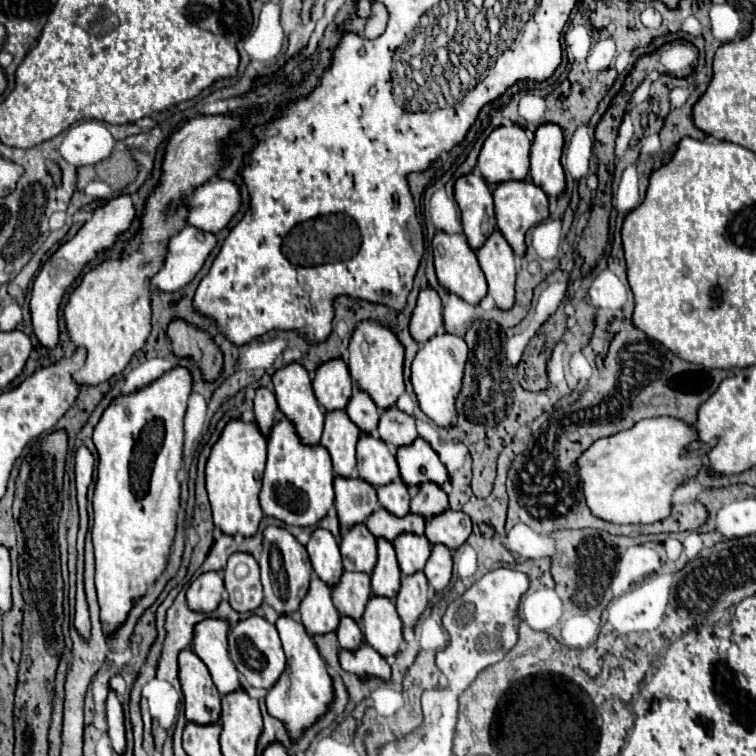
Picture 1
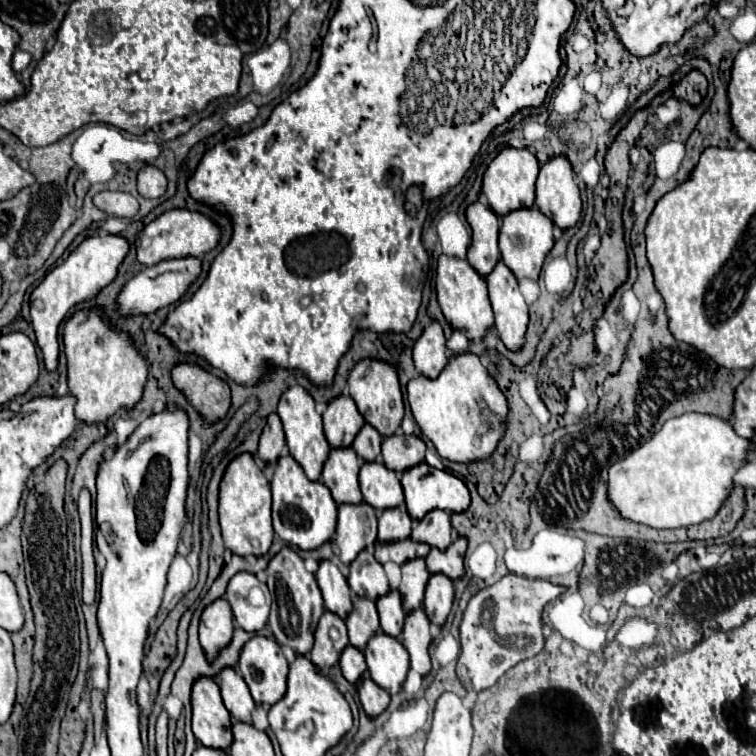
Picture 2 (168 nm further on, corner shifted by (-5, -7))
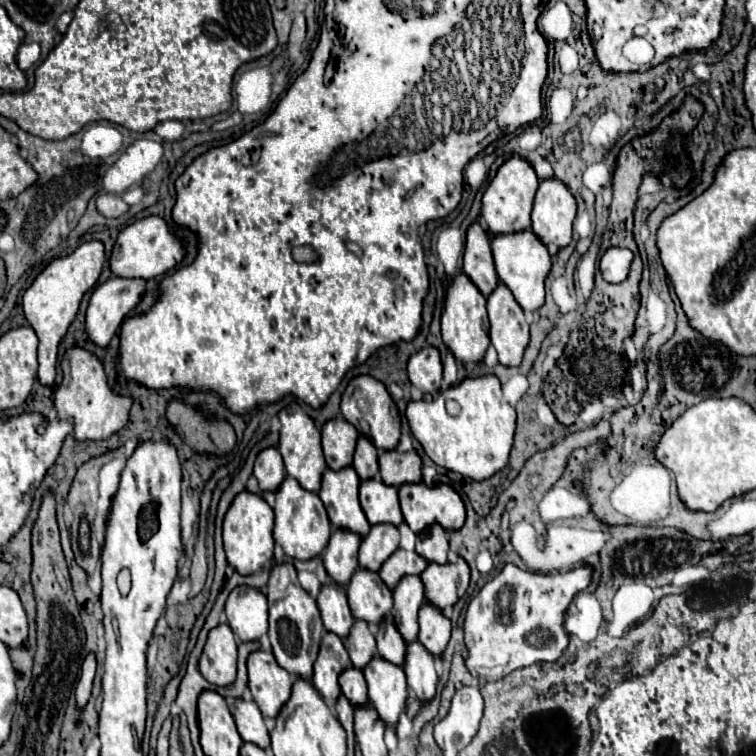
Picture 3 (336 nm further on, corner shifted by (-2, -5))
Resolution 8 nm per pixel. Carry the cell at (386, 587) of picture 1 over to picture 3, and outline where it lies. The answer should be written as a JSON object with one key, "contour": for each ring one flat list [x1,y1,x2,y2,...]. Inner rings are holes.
{"contour":[[386,617,376,631,376,643,380,657,402,665,404,663,404,639,400,637,400,631,396,629,396,623,392,617]]}

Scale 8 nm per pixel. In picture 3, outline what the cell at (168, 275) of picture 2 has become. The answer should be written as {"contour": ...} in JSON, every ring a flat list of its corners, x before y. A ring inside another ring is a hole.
{"contour":[[112,277,102,283,90,299,86,313,86,331,98,347,106,347,120,329,126,315,142,301,146,279]]}

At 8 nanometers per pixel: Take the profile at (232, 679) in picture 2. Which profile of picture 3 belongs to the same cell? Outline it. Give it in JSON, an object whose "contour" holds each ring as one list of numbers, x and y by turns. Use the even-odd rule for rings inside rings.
{"contour":[[242,697,234,699,234,719,238,733,244,741,256,743,258,747,266,749,270,745,268,741,268,729,264,725,264,717,254,701,244,701]]}

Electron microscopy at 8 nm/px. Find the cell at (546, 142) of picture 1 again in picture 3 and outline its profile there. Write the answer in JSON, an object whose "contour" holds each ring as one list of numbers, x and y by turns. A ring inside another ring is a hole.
{"contour":[[558,177,542,179,532,209,532,229,546,243,566,247,572,241,576,199]]}

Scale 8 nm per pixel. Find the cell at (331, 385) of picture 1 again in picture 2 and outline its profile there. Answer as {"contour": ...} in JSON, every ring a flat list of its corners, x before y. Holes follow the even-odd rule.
{"contour":[[339,395,337,399,333,399,323,413,325,437,331,449,351,447,355,435,363,425,365,419,357,411,353,399,347,395]]}

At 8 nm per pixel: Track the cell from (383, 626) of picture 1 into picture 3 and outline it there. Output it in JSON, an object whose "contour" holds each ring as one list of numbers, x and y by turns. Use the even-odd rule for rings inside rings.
{"contour":[[374,655,364,667,364,677,368,683,368,699,380,713,380,719,386,727,396,727,408,695,404,669,380,655]]}

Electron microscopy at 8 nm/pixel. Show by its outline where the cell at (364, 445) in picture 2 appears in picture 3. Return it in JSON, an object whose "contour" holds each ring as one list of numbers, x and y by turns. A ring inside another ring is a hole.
{"contour":[[364,435,358,437,352,467,356,469,356,473,358,473,360,479,378,477,378,449]]}

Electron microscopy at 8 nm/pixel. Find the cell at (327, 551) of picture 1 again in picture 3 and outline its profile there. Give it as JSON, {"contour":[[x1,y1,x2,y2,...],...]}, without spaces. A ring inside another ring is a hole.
{"contour":[[326,583,320,587,316,601,322,613,324,629,340,637,346,637,350,627,354,625,354,617,350,613,350,605,348,605,344,591,334,583]]}

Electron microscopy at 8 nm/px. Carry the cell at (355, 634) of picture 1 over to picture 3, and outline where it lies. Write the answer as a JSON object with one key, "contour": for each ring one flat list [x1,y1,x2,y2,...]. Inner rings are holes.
{"contour":[[346,667,340,673,340,687,346,699,352,705,366,705,368,703,368,693,366,693,366,679,360,669,356,667]]}

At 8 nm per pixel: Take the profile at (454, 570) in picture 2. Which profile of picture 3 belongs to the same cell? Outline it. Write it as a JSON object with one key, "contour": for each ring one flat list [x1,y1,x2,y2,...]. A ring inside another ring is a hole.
{"contour":[[458,557,456,563,428,563,420,579,426,589,426,599,444,609,454,605,466,593,470,583,470,567,462,557]]}

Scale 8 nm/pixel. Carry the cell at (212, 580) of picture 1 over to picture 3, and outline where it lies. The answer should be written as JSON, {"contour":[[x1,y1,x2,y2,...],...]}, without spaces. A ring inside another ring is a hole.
{"contour":[[226,623,210,629,198,665,204,679,214,685,230,685,236,679,236,637]]}

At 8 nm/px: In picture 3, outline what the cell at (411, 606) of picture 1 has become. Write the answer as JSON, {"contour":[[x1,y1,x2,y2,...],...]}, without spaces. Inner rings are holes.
{"contour":[[418,639,406,643,404,673,408,677,408,687,416,691,416,697,420,701,430,701,434,697,438,683,434,655]]}

